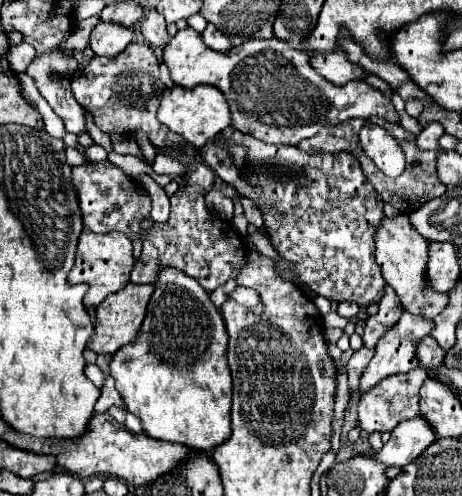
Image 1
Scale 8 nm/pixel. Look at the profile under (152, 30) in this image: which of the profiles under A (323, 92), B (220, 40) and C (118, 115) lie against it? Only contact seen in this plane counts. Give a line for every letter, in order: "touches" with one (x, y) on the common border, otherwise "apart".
A: touches (166, 44)
B: apart
C: touches (150, 45)

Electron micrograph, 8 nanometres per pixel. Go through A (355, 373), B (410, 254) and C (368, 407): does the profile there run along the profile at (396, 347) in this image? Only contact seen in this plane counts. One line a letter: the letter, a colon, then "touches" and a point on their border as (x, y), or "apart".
A: touches (365, 368)
B: touches (417, 314)
C: touches (388, 376)

